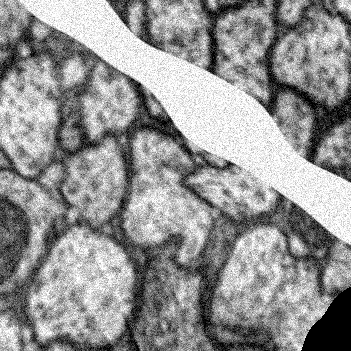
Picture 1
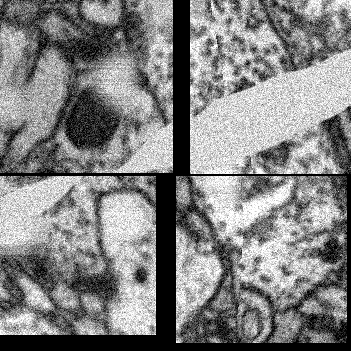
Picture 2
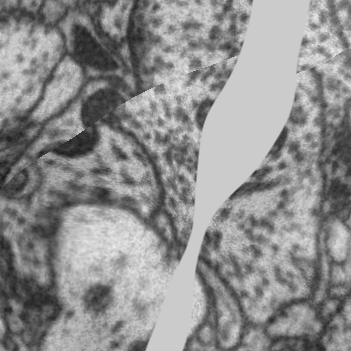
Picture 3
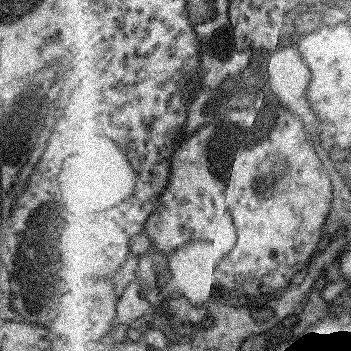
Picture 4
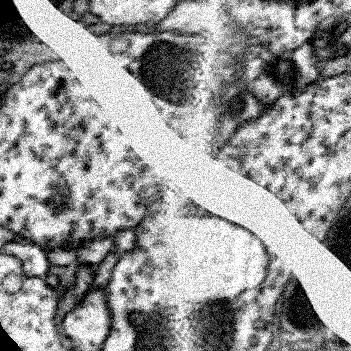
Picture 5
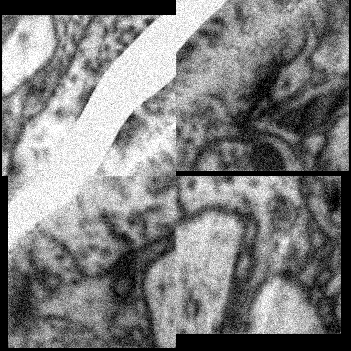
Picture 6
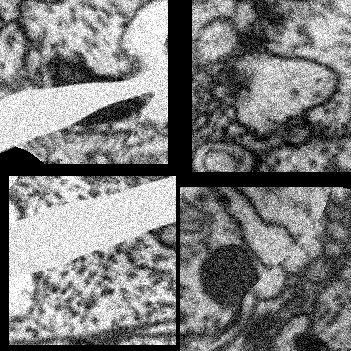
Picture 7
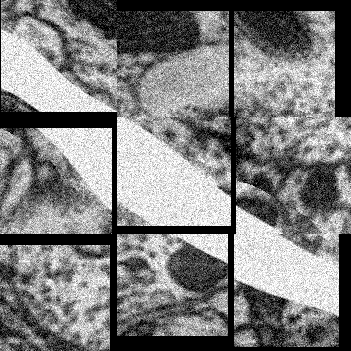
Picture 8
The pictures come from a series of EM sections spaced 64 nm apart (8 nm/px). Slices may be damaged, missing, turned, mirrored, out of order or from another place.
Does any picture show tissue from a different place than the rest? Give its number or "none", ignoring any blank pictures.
1

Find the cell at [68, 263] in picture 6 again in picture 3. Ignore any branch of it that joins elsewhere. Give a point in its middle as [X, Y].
[301, 322]

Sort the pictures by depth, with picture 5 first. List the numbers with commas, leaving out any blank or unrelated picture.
5, 8, 4, 7, 2, 3, 6

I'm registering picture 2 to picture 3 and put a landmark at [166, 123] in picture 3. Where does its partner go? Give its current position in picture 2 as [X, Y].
[200, 69]

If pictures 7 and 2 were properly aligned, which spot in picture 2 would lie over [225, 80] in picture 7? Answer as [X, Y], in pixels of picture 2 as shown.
[180, 318]

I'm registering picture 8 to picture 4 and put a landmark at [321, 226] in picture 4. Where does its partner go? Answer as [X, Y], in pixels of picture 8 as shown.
[77, 341]

